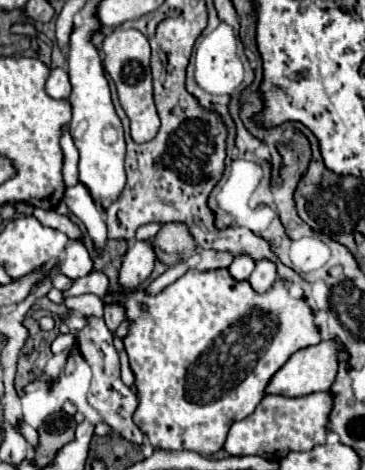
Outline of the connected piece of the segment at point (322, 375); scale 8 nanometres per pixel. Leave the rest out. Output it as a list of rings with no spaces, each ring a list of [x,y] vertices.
[[[321,340],[315,346],[307,346],[297,350],[285,366],[271,378],[269,386],[265,388],[265,394],[283,394],[283,396],[305,396],[311,392],[329,390],[331,384],[337,378],[339,368],[339,356],[341,356],[341,344],[337,340]]]

